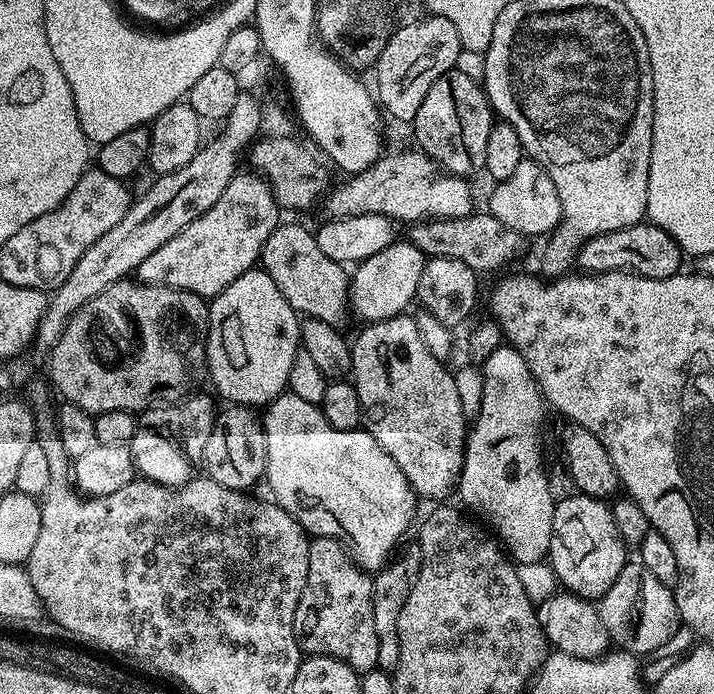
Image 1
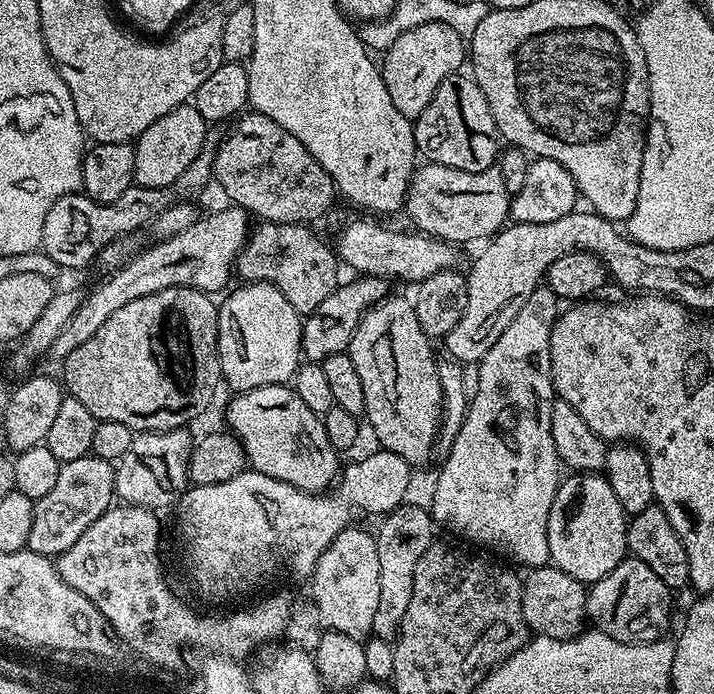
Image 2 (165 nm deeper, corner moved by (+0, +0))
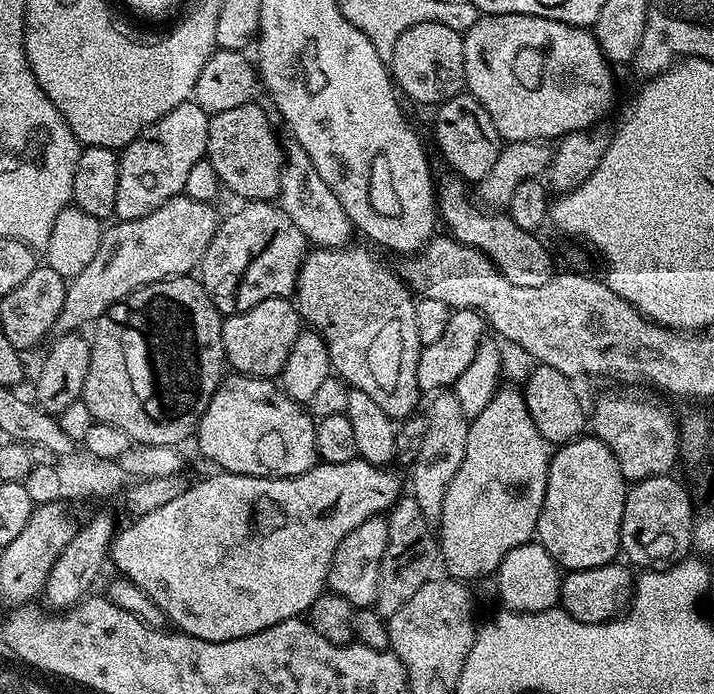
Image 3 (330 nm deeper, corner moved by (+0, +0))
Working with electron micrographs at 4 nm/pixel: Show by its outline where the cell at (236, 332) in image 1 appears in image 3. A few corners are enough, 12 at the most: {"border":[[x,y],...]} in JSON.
{"border":[[291,299],[223,321],[237,373],[276,378],[302,331]]}

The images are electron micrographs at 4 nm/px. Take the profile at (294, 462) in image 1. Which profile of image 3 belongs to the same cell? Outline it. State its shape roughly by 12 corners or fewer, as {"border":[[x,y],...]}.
{"border":[[221,379],[194,433],[217,469],[300,476],[316,420],[271,379]]}

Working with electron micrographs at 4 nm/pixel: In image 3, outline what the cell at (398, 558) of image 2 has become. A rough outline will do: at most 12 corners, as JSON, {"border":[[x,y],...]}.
{"border":[[411,494],[387,513],[375,610],[398,614],[438,568],[440,545]]}

